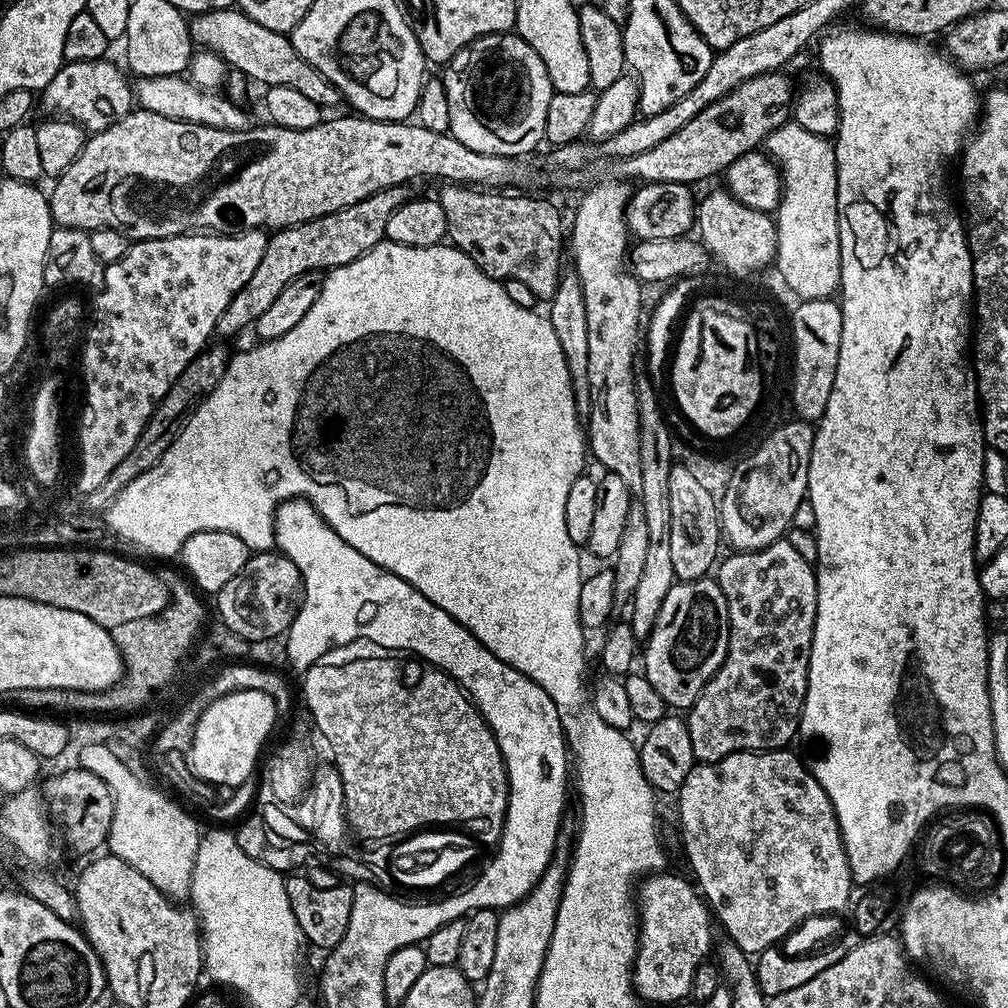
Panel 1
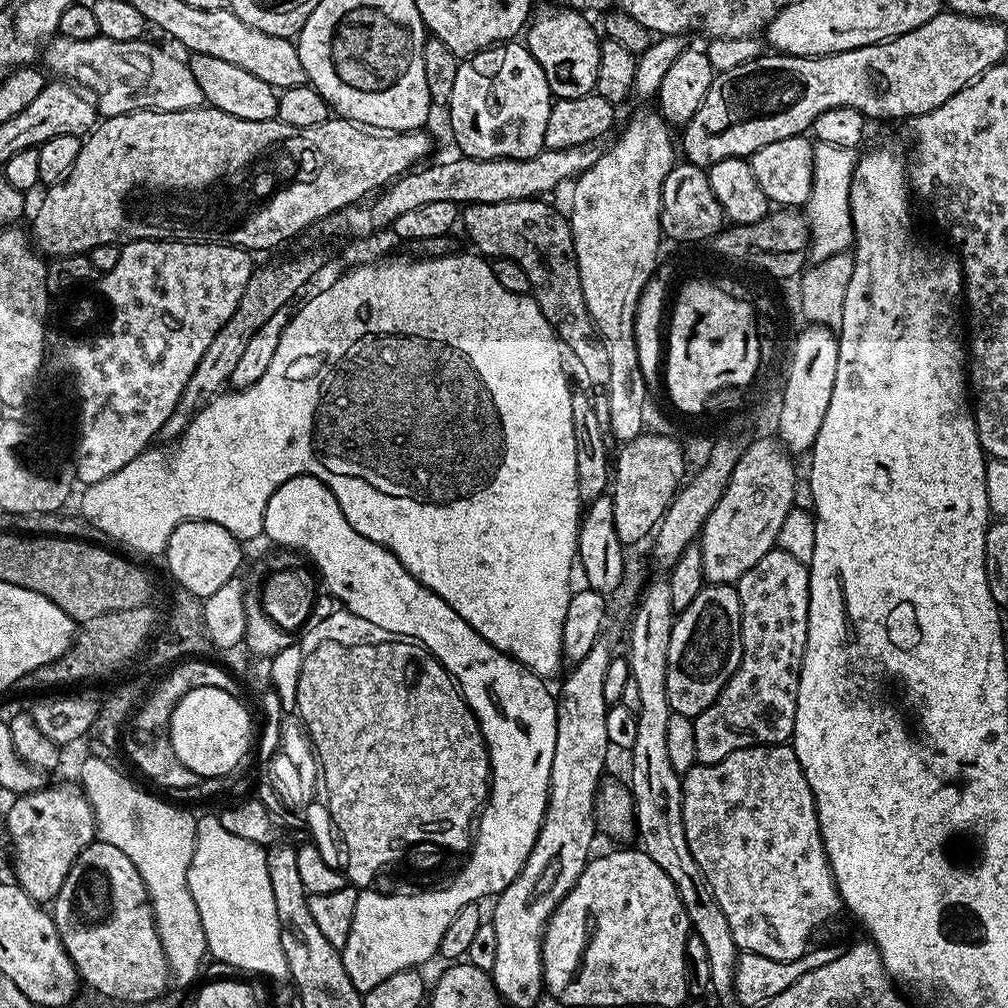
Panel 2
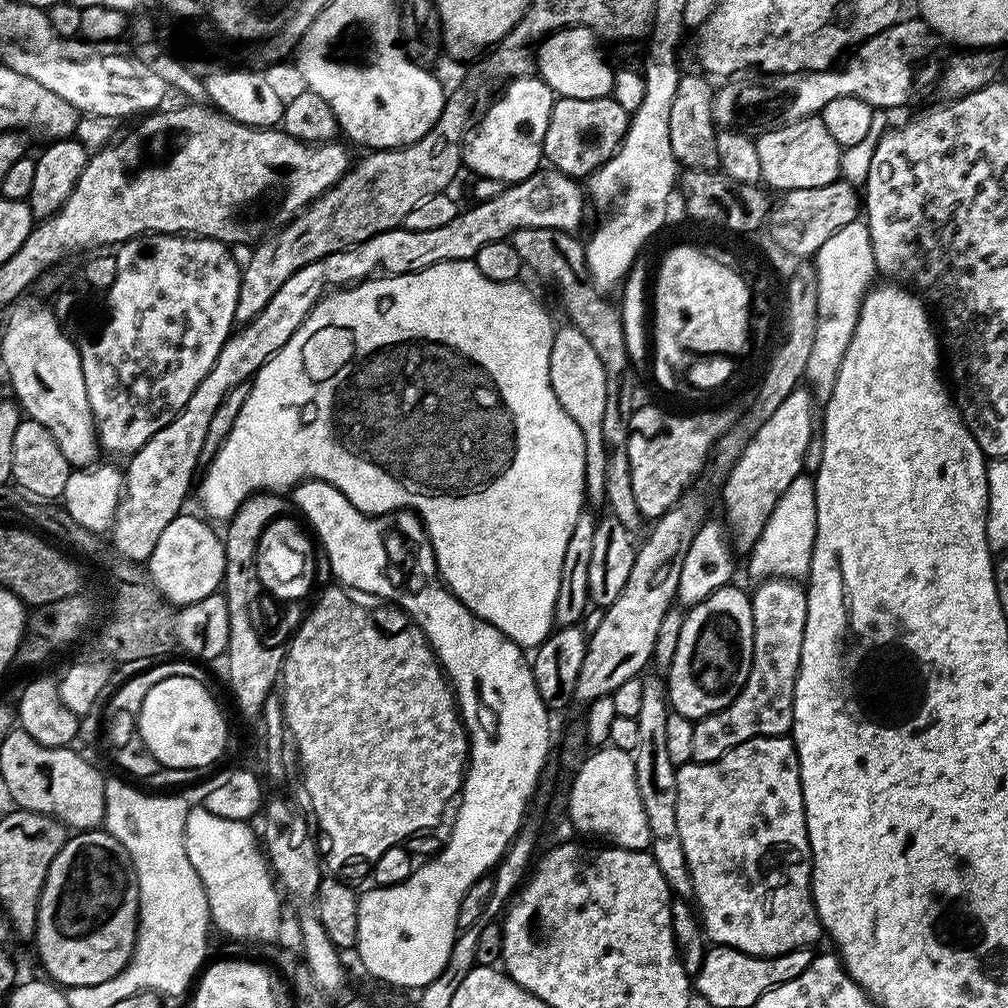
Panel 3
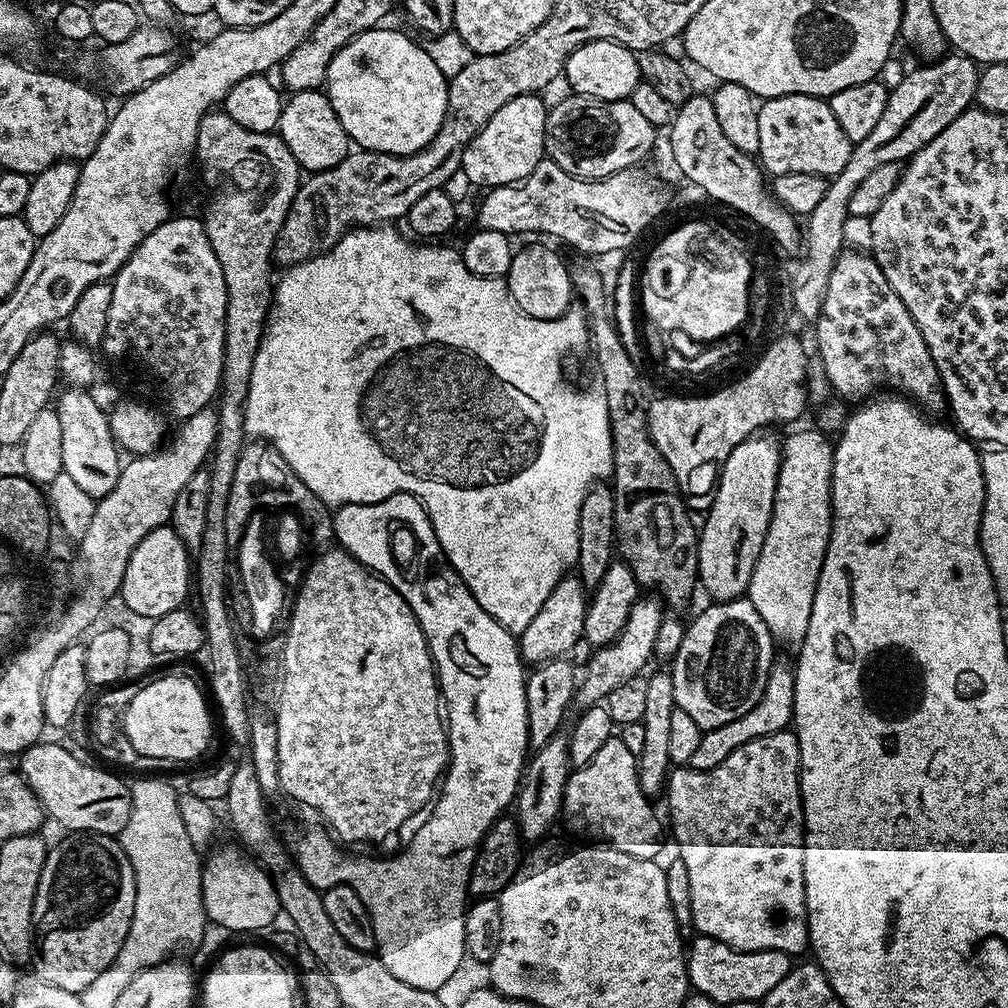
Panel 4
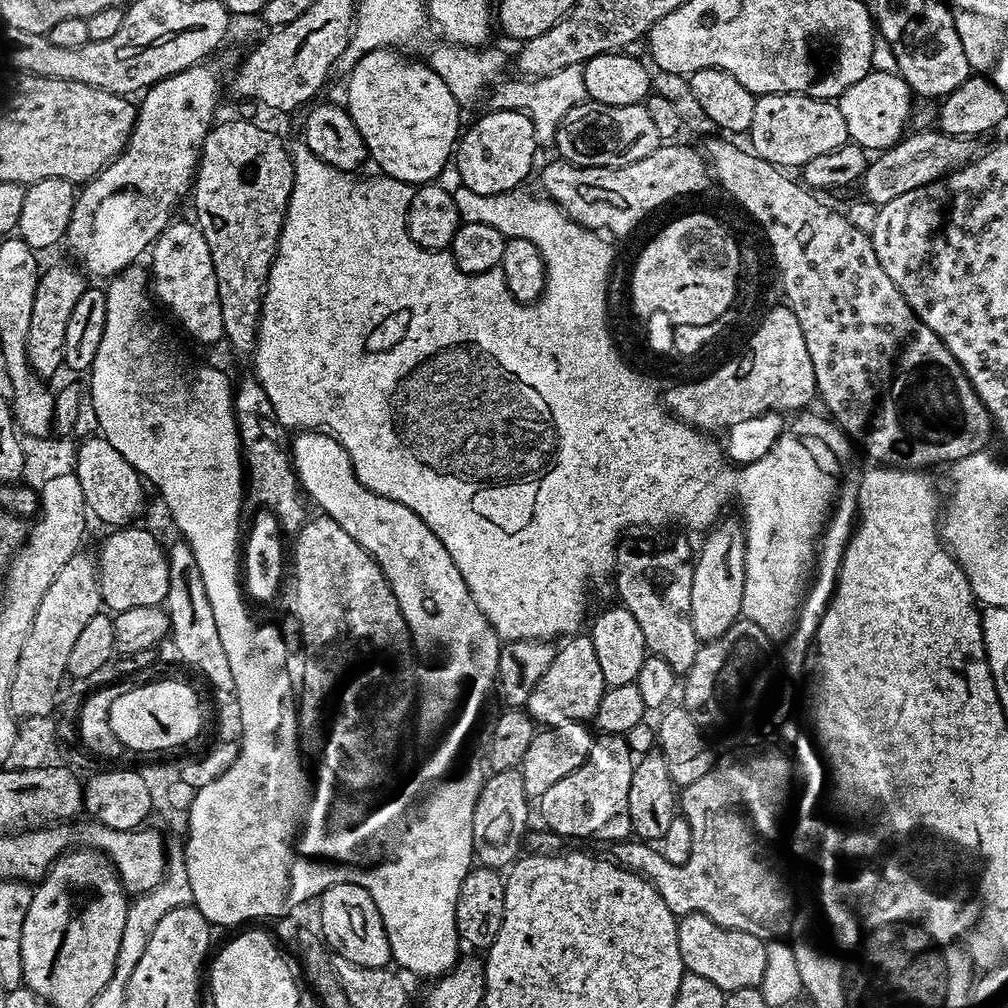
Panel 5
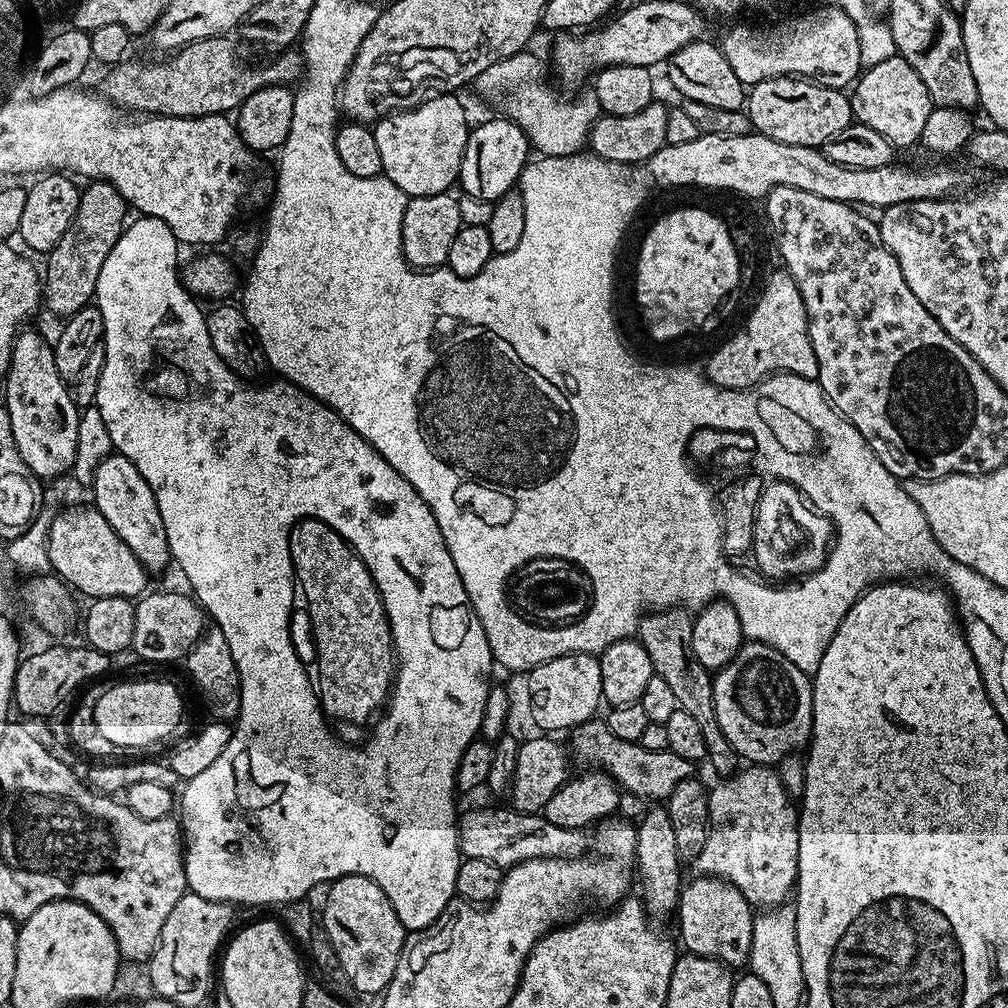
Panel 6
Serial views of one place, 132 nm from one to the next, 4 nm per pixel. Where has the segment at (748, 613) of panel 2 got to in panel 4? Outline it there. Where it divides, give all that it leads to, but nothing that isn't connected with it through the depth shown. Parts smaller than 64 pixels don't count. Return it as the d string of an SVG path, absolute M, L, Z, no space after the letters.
M773 663L764 696L758 702L758 706L754 706L754 710L750 710L750 714L742 714L742 718L734 718L734 722L726 722L726 726L707 729L702 742L698 742L694 755L690 757L687 767L691 768L693 772L714 770L714 766L726 762L726 758L730 758L730 754L734 754L734 750L738 750L738 746L746 746L746 742L750 742L754 738L766 738L766 734L778 734L785 731L792 724L795 681L796 674L791 663Z

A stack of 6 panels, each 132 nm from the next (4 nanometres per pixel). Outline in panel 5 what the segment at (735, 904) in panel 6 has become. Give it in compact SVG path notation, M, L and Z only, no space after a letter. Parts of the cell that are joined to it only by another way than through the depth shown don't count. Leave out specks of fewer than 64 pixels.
M686 914L679 917L676 929L678 950L682 954L685 969L698 974L698 978L707 978L726 994L734 990L759 988L763 982L768 944L754 938L754 934L718 926L718 922L710 922L706 914Z

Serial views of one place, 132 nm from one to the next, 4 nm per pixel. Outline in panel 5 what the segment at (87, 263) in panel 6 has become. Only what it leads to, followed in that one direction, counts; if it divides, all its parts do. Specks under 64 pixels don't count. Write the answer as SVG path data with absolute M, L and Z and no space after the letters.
M69 261L54 264L41 273L35 288L33 313L30 314L30 329L27 334L27 356L37 376L48 380L64 362L66 327L70 322L71 311L88 287L85 273Z

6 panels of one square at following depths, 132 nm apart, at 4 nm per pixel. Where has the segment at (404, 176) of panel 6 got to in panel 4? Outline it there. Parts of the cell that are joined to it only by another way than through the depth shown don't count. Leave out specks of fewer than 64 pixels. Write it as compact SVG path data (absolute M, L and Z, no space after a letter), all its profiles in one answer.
M388 27L358 34L334 54L326 95L353 145L369 152L409 156L438 134L446 114L448 80L434 66L427 47L419 48L406 33Z

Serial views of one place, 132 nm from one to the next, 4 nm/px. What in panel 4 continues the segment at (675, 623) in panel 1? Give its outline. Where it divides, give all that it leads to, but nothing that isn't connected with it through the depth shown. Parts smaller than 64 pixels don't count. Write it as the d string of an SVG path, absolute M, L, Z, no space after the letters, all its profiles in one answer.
M748 599L721 600L719 602L709 603L709 605L709 608L702 609L701 612L693 618L692 624L690 620L690 623L685 627L682 646L678 646L678 654L670 662L676 706L677 708L686 710L686 714L690 714L690 718L694 718L694 722L698 722L698 726L702 730L717 728L718 726L726 726L726 722L734 722L734 718L742 718L742 714L750 714L750 710L754 710L754 706L758 706L758 702L764 696L766 682L770 678L770 670L774 663L774 657L772 657L774 637L772 632L766 626L766 622L762 622L762 614L758 614L758 610L754 610L754 606L748 601Z

